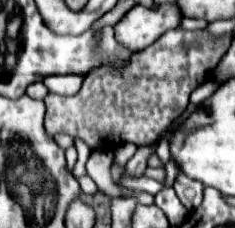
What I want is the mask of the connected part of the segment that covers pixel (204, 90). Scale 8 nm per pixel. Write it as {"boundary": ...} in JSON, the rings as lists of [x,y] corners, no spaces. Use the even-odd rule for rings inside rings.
{"boundary":[[[210,79],[210,81],[198,85],[198,89],[192,93],[192,97],[190,97],[189,101],[192,105],[199,106],[200,103],[202,103],[204,99],[208,99],[216,89],[218,89],[218,83],[214,83],[214,81]]]}

